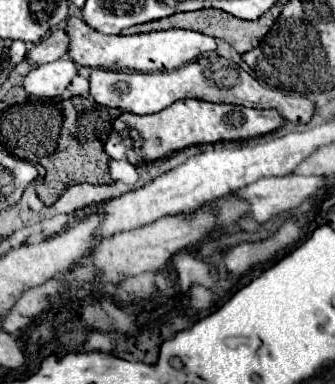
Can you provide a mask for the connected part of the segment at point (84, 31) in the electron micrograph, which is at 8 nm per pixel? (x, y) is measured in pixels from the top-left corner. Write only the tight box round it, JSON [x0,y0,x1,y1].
[67,18,219,72]

